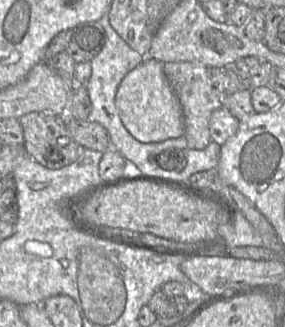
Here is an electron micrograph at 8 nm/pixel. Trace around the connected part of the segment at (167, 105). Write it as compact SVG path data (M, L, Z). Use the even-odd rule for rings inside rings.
M146 57L121 81L115 96L115 106L127 131L141 143L157 143L184 135L182 107L163 71L163 64Z

